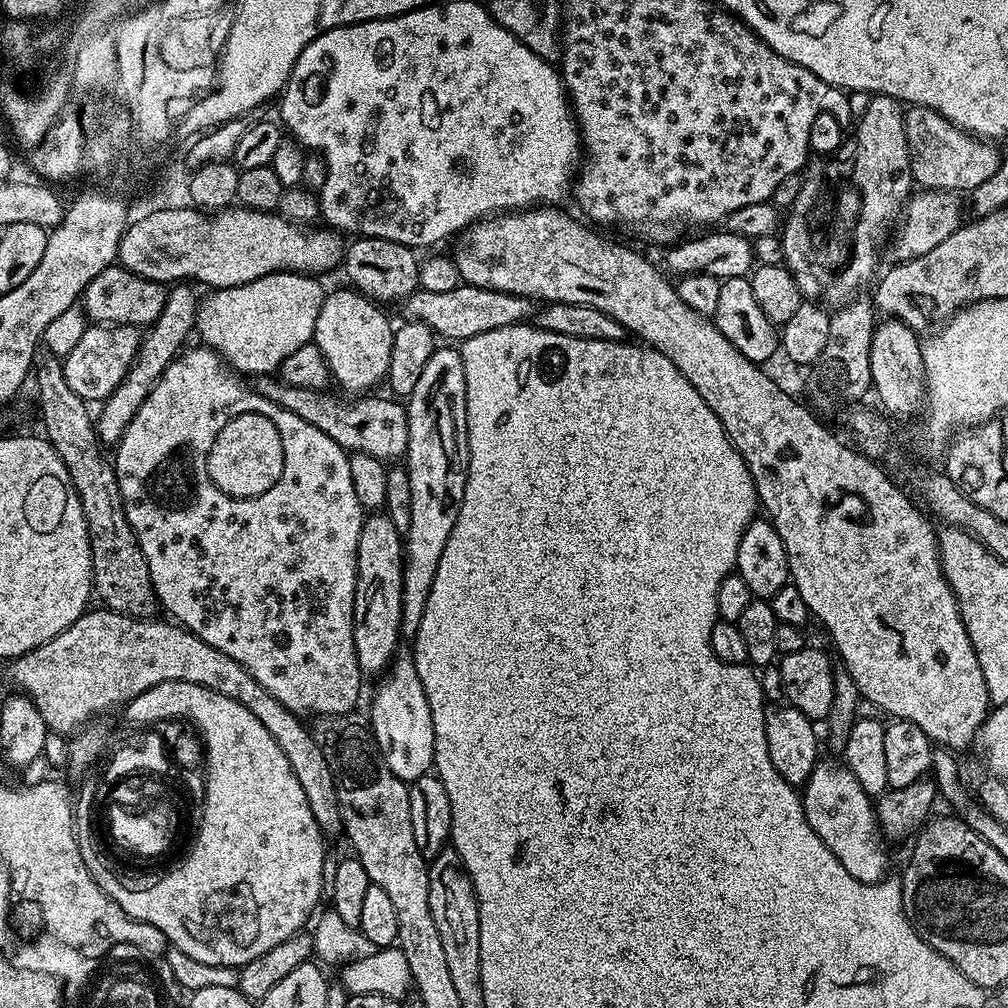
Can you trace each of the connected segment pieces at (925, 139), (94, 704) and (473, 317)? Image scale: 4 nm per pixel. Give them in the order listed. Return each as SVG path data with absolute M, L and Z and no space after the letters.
M909 107L904 113L904 125L912 179L921 189L970 194L982 186L982 182L986 182L994 170L998 170L1002 156L996 153L995 143L964 132L934 110Z
M107 606L99 607L85 610L62 634L11 661L13 682L38 706L38 714L42 714L49 733L75 733L91 721L88 720L91 716L100 716L111 708L119 709L138 698L138 694L150 690L150 686L158 686L158 682L201 684L237 700L270 730L270 738L274 738L282 754L286 754L294 778L298 778L306 793L306 802L310 802L320 831L325 834L341 831L340 803L330 766L326 766L326 754L322 754L322 746L314 742L311 727L297 713L282 706L282 702L278 702L254 674L234 662L230 654L214 650L214 646L202 642L202 638L187 628L167 619L123 616Z
M461 284L454 290L435 293L416 289L404 302L406 313L411 319L430 325L439 337L452 338L454 342L463 342L474 334L500 329L502 326L527 321L534 310L533 301L527 296L506 294L504 291L492 291L486 287L474 287Z

